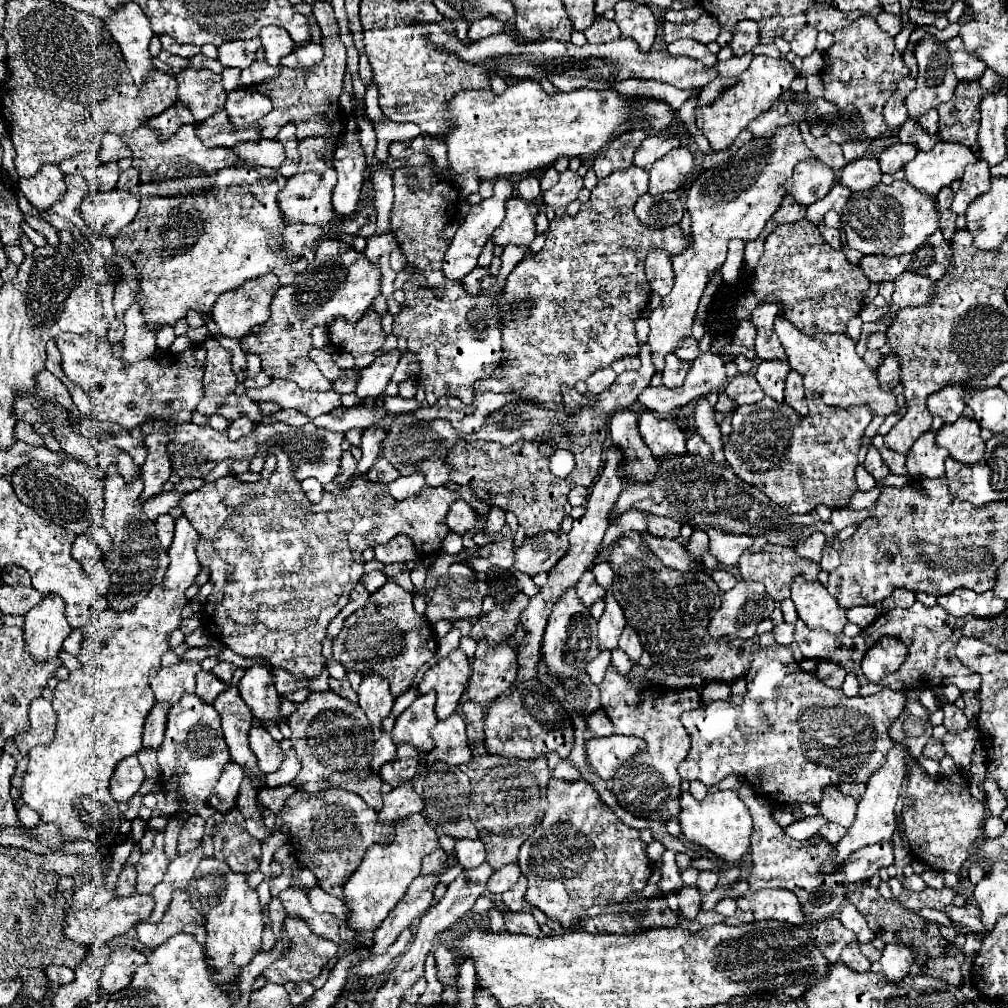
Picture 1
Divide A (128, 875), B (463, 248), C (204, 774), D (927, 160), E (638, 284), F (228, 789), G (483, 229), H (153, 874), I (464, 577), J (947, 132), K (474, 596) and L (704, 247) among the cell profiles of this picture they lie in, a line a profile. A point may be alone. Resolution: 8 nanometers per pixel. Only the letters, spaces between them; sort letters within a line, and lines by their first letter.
A
B G
C
D
E
F
H
I K
J
L

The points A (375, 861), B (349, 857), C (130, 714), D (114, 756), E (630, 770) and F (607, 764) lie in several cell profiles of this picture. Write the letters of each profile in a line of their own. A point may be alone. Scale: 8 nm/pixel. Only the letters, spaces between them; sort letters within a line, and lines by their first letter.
A
B
C D
E
F

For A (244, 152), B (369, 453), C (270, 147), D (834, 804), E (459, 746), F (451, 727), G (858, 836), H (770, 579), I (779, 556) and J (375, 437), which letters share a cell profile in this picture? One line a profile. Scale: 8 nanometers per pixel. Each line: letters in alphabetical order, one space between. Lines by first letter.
A C
B J
D
E F
G
H I

